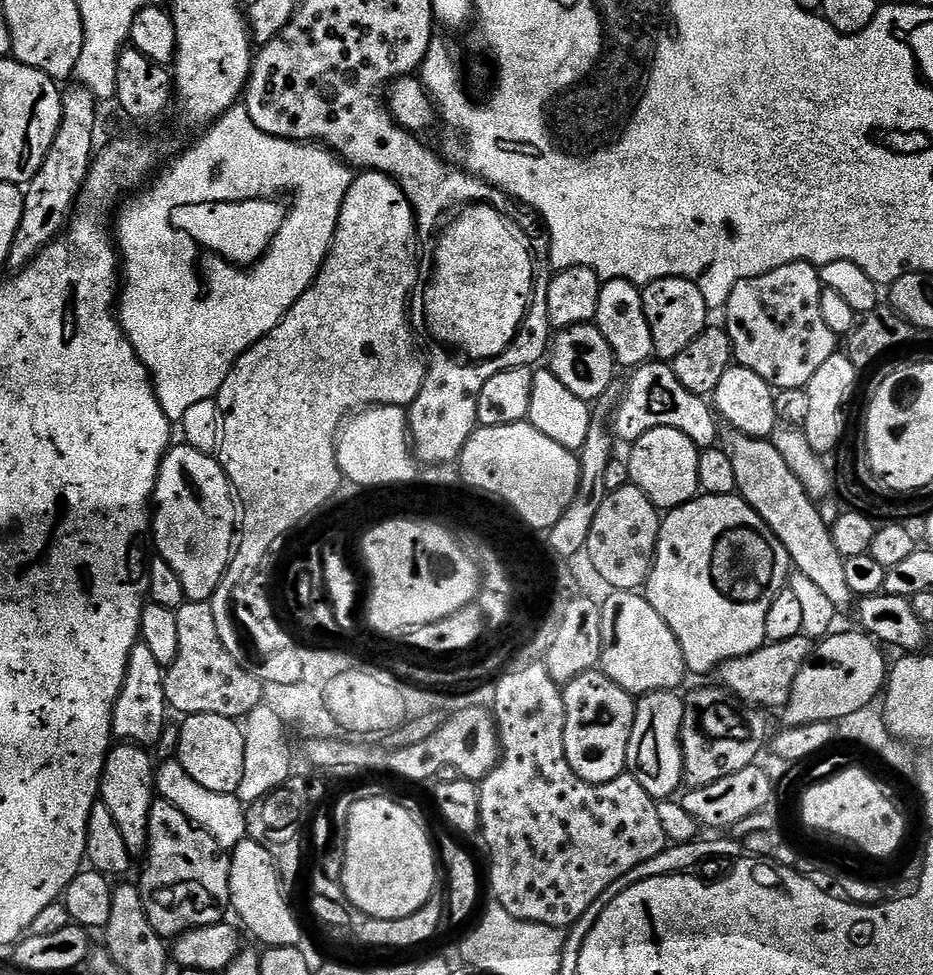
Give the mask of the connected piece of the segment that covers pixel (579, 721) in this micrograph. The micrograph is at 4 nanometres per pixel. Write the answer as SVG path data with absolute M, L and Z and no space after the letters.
M602 670L578 674L578 678L563 685L562 691L566 710L564 745L566 746L566 762L570 762L570 770L574 770L578 778L591 784L609 784L612 780L621 779L628 767L630 734L634 730L636 717L636 700L632 693L622 690L622 686L618 686L618 682L611 680Z

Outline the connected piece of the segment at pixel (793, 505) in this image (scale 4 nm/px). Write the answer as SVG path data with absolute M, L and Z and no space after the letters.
M728 428L725 433L722 447L726 458L730 458L734 465L736 492L766 522L766 526L774 530L778 542L786 546L791 567L818 586L818 590L833 603L837 615L849 615L855 607L856 597L847 585L845 558L835 549L832 531L822 521L817 501L804 489L802 482L794 478L794 470L790 470L786 458L774 450L771 439L759 440L733 428Z

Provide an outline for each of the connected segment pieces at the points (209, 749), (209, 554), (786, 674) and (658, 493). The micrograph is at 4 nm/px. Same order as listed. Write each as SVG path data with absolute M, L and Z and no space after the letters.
M194 714L183 717L184 725L180 728L180 741L176 744L175 759L198 782L198 786L206 786L206 790L214 790L218 794L234 794L242 782L242 766L246 766L246 742L243 727L230 718L222 718L222 714Z
M183 442L169 447L156 479L150 532L151 535L156 535L155 551L163 560L170 562L170 566L174 566L174 574L178 574L182 582L185 597L189 601L211 601L232 560L234 541L238 536L238 504L234 499L232 483L215 455L194 450Z
M803 634L786 638L777 644L765 643L764 647L759 648L757 652L751 652L750 655L742 658L727 660L720 665L719 683L746 704L761 710L783 709L792 693L794 678L798 678L798 670L802 670L802 666L812 655L813 647L813 641Z
M655 428L631 445L632 453L626 456L628 479L650 498L657 510L671 510L696 499L700 492L698 482L698 458L701 449L694 441L686 438L682 430Z

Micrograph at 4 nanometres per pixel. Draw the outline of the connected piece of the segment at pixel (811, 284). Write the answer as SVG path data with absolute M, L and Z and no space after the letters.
M790 262L758 278L746 278L738 282L738 286L734 286L728 299L726 315L728 315L726 327L735 363L746 370L754 370L758 378L762 378L776 390L807 389L810 378L814 378L817 370L826 363L826 358L830 358L838 350L838 338L822 319L820 269L815 264Z

